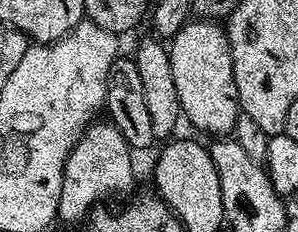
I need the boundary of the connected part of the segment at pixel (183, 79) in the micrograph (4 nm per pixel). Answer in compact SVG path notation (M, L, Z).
M190 20L168 43L168 48L184 121L205 134L213 134L209 136L232 135L241 106L237 103L231 48L224 29L216 22Z

